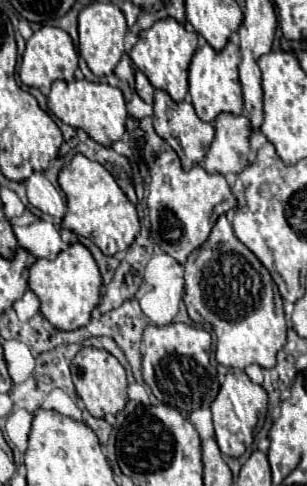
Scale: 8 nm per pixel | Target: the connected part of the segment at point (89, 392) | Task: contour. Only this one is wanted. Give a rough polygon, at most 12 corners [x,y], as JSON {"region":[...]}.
{"region":[[108,351],[72,359],[76,393],[92,417],[128,403],[126,371]]}

